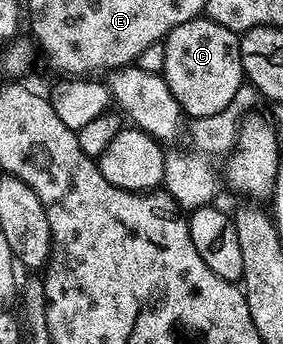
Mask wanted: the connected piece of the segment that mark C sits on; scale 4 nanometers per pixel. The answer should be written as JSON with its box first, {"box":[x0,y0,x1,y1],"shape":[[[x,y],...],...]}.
{"box":[162,17,245,120],"shape":[[[197,17],[178,25],[163,44],[166,65],[162,76],[185,116],[195,120],[220,114],[230,101],[234,101],[238,89],[245,86],[240,35],[226,29],[226,25],[218,25],[207,17]]]}

